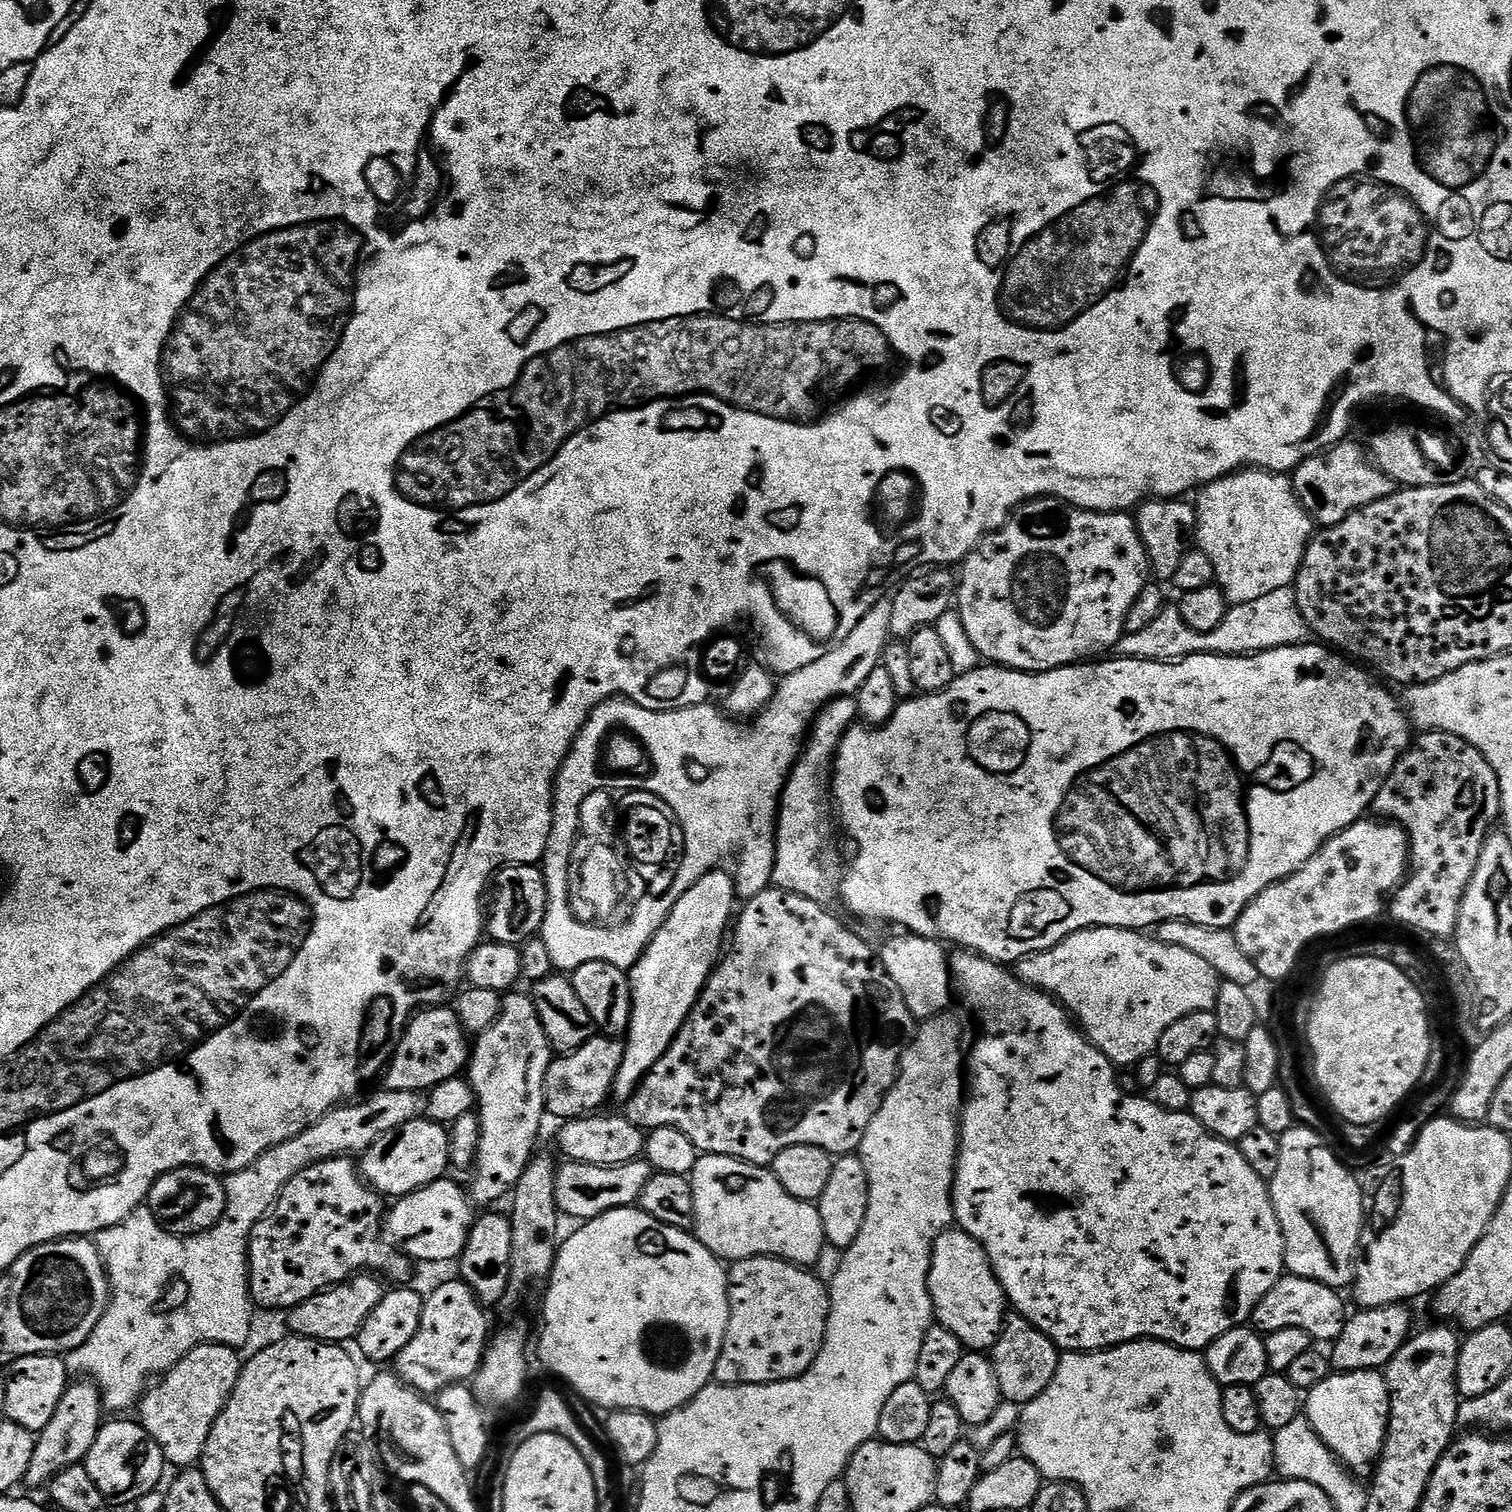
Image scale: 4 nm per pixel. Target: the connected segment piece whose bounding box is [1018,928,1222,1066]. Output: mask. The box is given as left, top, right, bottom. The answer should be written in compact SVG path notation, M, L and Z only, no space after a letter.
M1083 928L1081 932L1070 934L1062 943L1054 945L1050 950L1035 952L1032 956L1024 957L1023 960L1019 961L1018 975L1024 983L1032 985L1033 988L1040 988L1049 996L1056 997L1078 1021L1079 1027L1087 1036L1088 1041L1098 1050L1102 1050L1102 1054L1106 1054L1106 1058L1117 1066L1135 1066L1142 1058L1153 1055L1158 1046L1158 1038L1162 1038L1162 1033L1174 1022L1178 1022L1178 1018L1186 1018L1186 1014L1194 1014L1195 1012L1213 1011L1222 983L1214 966L1207 964L1203 958L1198 958L1198 954L1190 954L1190 950L1182 950L1182 946L1170 946L1143 931L1130 928Z

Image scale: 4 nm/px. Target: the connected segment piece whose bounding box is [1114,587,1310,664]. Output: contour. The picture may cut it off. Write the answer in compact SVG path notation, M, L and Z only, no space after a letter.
M1290 587L1274 590L1263 598L1257 598L1255 602L1231 605L1226 618L1222 618L1222 626L1209 632L1190 630L1190 626L1182 622L1179 607L1166 606L1162 614L1158 614L1158 618L1150 622L1150 626L1145 626L1134 634L1125 632L1116 644L1114 652L1117 657L1125 660L1153 660L1170 664L1203 652L1213 652L1216 657L1246 656L1254 652L1302 644L1309 636L1306 618L1302 618L1302 610L1298 610L1295 587Z

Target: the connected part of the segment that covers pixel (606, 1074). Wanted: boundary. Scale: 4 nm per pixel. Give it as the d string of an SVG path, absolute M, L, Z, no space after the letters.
M597 1034L586 1046L567 1054L560 1054L546 1070L544 1106L549 1117L557 1116L557 1121L567 1122L595 1113L604 1104L604 1099L612 1096L614 1078L618 1078L618 1066L622 1066L624 1040Z

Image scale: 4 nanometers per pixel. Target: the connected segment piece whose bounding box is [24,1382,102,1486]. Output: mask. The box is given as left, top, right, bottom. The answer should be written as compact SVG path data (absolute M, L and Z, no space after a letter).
M80 1382L84 1384L69 1383L68 1389L62 1394L62 1402L58 1402L58 1410L54 1410L54 1418L38 1433L34 1458L30 1458L30 1470L24 1476L24 1484L47 1485L53 1476L57 1476L62 1470L66 1470L75 1464L83 1464L90 1454L90 1446L94 1446L94 1438L98 1438L102 1427L100 1412L102 1413L102 1394L92 1382Z

